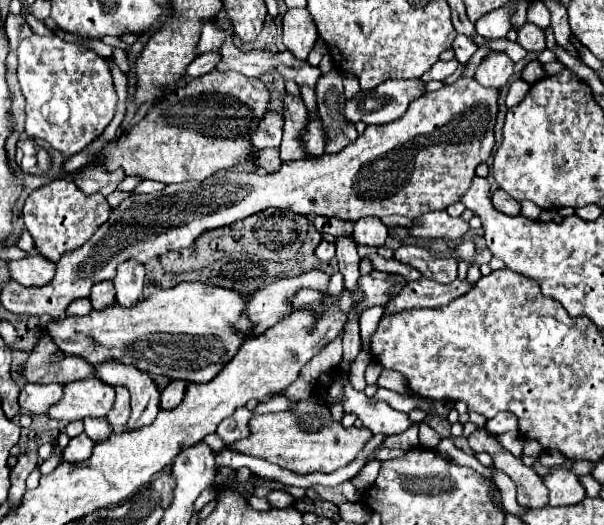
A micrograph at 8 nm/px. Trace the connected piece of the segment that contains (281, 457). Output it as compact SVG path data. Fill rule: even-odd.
M302 400L294 408L284 412L252 416L248 428L250 428L250 436L230 444L228 446L230 450L264 458L296 474L334 472L346 466L348 462L352 462L372 436L372 432L368 432L366 428L356 428L356 426L344 428L340 422L332 418L324 402L314 402L314 400Z

